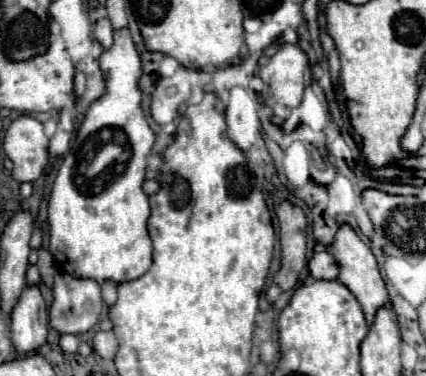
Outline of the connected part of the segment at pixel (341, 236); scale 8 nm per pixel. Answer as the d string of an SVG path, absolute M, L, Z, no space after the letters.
M344 223L344 225L338 227L338 233L336 233L334 243L332 243L332 249L328 249L328 251L334 255L334 259L338 263L338 269L340 269L338 281L344 283L354 293L354 297L358 299L358 303L364 309L368 325L372 325L376 309L390 301L388 299L388 291L386 291L386 283L384 283L384 279L380 275L380 269L378 269L378 263L376 263L376 257L374 257L372 249L356 235L356 231L350 225Z

